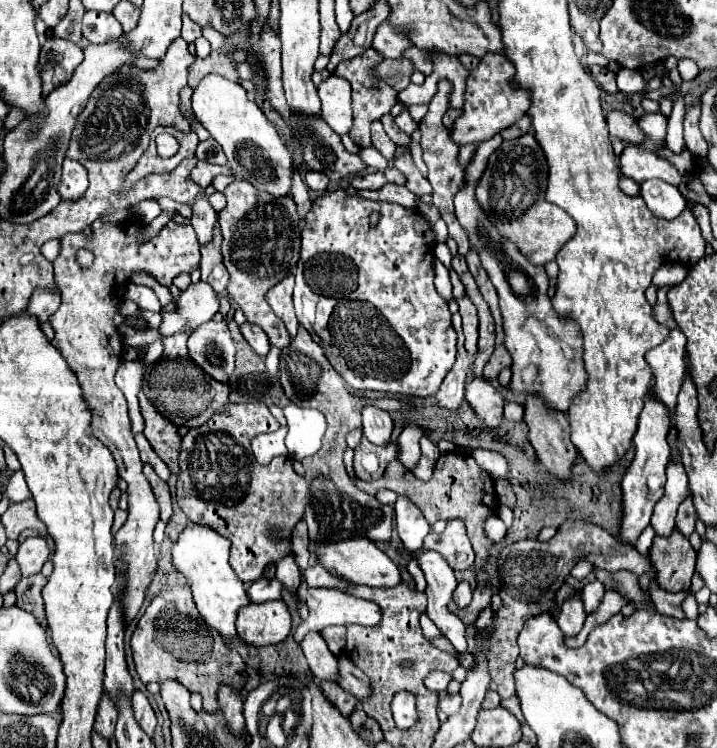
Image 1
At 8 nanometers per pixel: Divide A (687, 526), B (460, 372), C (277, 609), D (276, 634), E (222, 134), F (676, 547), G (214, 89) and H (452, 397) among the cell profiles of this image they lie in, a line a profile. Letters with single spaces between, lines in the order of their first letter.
A
B H
C D
E G
F

